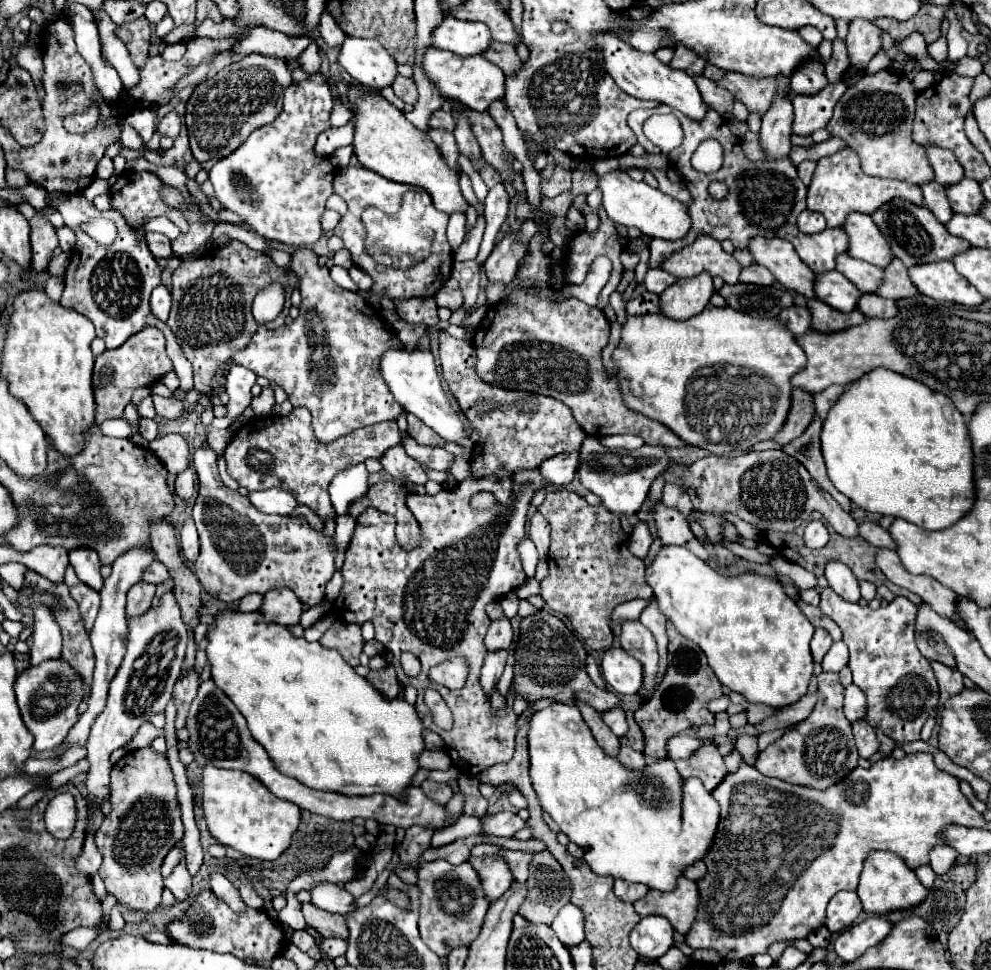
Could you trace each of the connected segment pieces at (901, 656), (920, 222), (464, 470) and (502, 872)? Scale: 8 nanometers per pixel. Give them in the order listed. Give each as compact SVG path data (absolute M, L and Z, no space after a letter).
M830 587L820 593L820 609L842 629L844 643L850 649L850 671L854 683L866 695L866 723L892 737L896 743L920 739L920 729L932 711L938 709L940 687L930 661L918 651L914 639L916 605L906 597L896 597L886 607L872 611L858 603L840 599Z
M892 199L892 203L884 203L884 207L880 207L880 211L874 211L870 217L880 227L882 235L888 239L892 253L906 267L912 267L916 263L932 263L940 259L950 261L956 253L966 251L970 247L964 239L950 235L946 227L926 207L916 207L906 199Z
M456 457L456 461L454 461L454 465L452 465L452 469L450 469L450 473L458 479L458 481L462 481L462 479L466 479L468 475L470 475L470 469L468 469L468 463L466 461L462 461L460 457Z
M470 857L468 863L472 863L476 873L480 875L482 891L490 903L500 899L500 895L504 895L504 891L508 891L508 887L512 885L512 873L508 871L508 865L504 859L500 859L500 857L484 857L484 859Z

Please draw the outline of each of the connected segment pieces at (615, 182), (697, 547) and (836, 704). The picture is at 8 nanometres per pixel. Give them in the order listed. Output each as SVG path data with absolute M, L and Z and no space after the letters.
M616 169L598 177L598 189L604 193L604 209L614 223L634 225L648 237L660 239L680 239L690 229L690 217L684 203L664 195L662 191L650 187L644 181L634 181L626 171Z
M656 501L652 507L652 517L658 529L658 535L662 537L664 545L682 545L686 549L690 549L696 557L708 561L710 553L706 551L706 547L694 537L686 515L682 515L678 509L664 505L662 501Z
M838 673L818 675L818 701L808 719L788 727L780 739L768 745L756 759L756 769L762 775L776 777L794 785L810 785L826 789L844 779L858 763L858 751L854 745L850 721L842 713L844 687L838 681Z

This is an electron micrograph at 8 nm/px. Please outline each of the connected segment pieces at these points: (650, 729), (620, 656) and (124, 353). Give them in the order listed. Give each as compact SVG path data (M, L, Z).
M668 625L668 671L660 685L656 687L652 699L644 703L640 709L634 711L634 719L638 727L644 733L644 755L648 759L664 759L668 755L666 743L670 737L678 735L680 731L692 729L692 727L702 727L702 725L714 725L716 715L706 709L706 705L722 697L722 683L716 679L714 671L706 663L706 655L700 651L700 647L672 627Z
M622 647L606 649L602 657L604 681L622 695L636 695L642 687L642 665L630 657Z
M144 327L144 331L138 331L136 335L128 337L126 343L118 349L106 349L102 355L96 357L92 375L96 397L96 423L102 423L104 419L122 417L132 393L140 387L154 385L156 377L160 381L168 371L172 371L172 361L164 351L164 335L156 327Z

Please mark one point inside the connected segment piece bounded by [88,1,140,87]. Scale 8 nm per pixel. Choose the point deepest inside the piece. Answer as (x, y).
(113, 49)

